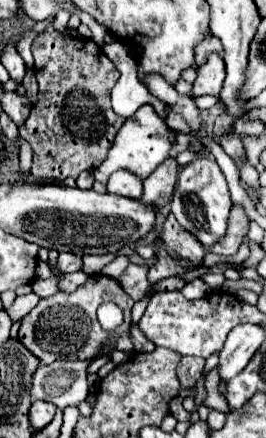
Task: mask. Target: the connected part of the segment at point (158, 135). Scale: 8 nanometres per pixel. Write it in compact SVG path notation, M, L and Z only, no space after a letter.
M152 105L140 107L136 111L136 115L128 117L124 121L124 125L118 129L118 133L114 137L114 143L112 143L112 149L108 151L106 161L94 171L94 177L96 177L96 181L106 183L110 173L114 173L118 169L126 169L132 175L136 175L140 179L146 179L168 157L170 149L172 149L172 145L168 141L168 125L166 125L166 121L156 115Z

